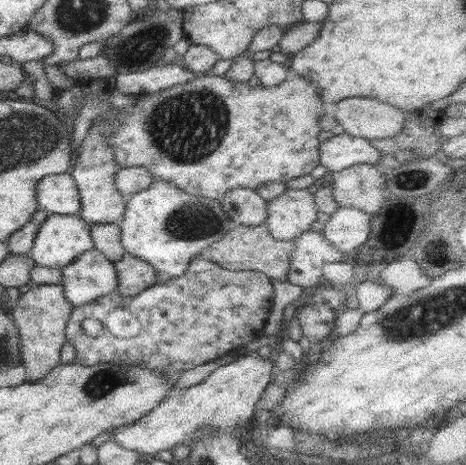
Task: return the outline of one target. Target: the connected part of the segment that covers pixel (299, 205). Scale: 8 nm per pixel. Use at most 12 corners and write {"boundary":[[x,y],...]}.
{"boundary":[[290,189],[266,202],[273,240],[294,241],[317,220],[313,195]]}

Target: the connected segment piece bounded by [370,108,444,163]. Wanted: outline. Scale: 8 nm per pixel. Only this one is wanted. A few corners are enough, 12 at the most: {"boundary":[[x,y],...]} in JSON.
{"boundary":[[444,111],[410,112],[405,128],[370,143],[401,163],[439,154]]}

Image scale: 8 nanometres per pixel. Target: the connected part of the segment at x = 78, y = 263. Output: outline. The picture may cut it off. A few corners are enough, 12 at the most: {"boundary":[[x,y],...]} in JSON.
{"boundary":[[96,249],[60,272],[73,307],[118,288],[114,263]]}

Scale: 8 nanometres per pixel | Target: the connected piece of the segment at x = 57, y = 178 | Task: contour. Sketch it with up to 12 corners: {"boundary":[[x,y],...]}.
{"boundary":[[70,172],[44,176],[35,198],[49,214],[79,215]]}

